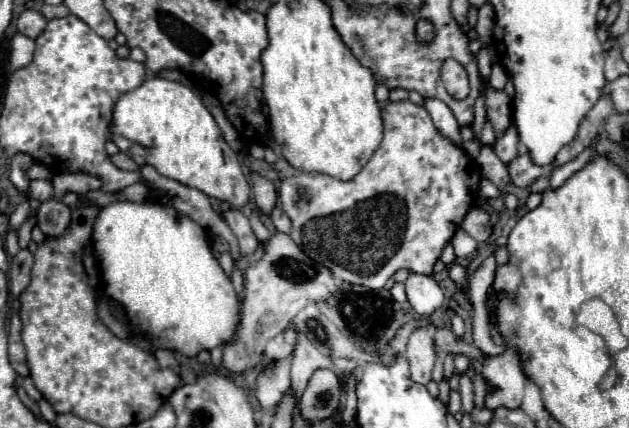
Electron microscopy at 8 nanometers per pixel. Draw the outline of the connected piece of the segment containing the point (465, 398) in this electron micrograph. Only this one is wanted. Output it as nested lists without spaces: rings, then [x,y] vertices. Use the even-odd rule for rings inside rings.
[[[462,375],[460,377],[460,395],[462,395],[462,411],[472,411],[474,407],[474,389],[472,389],[472,381]]]

